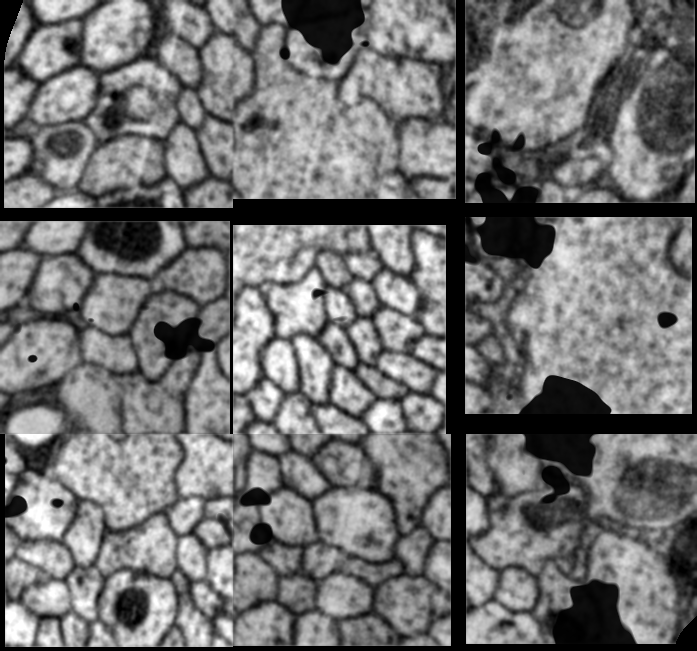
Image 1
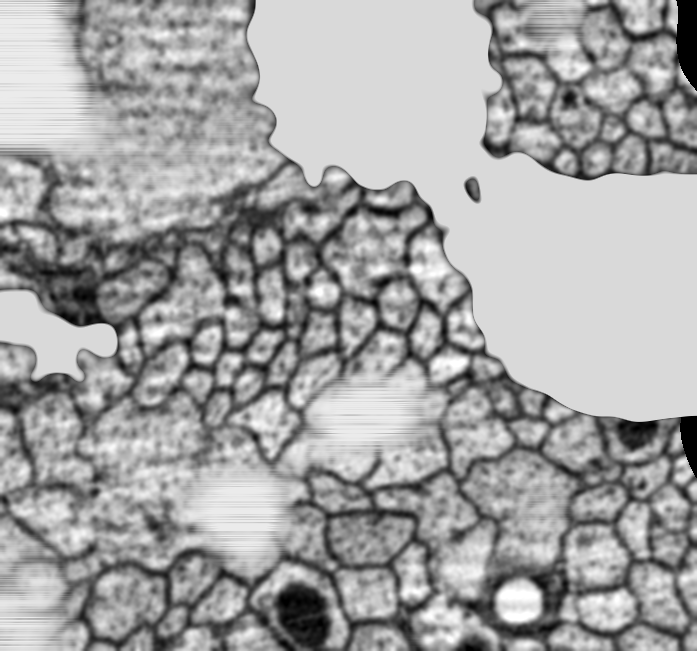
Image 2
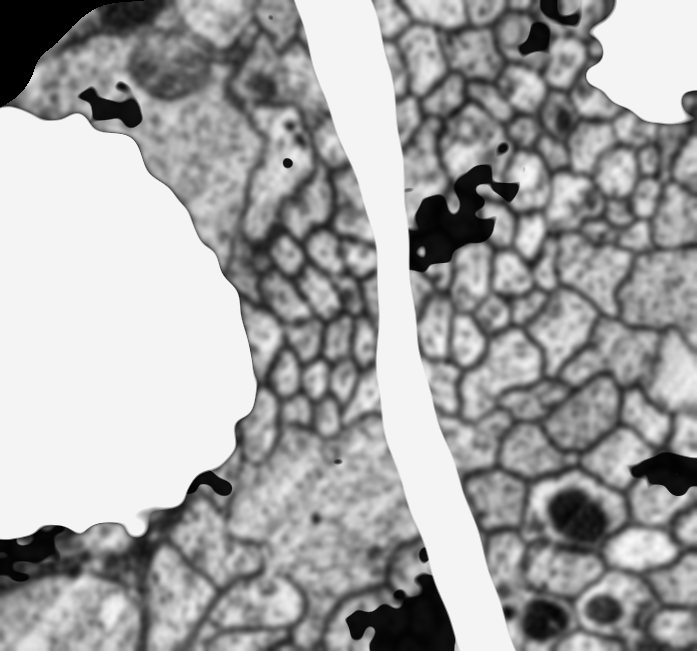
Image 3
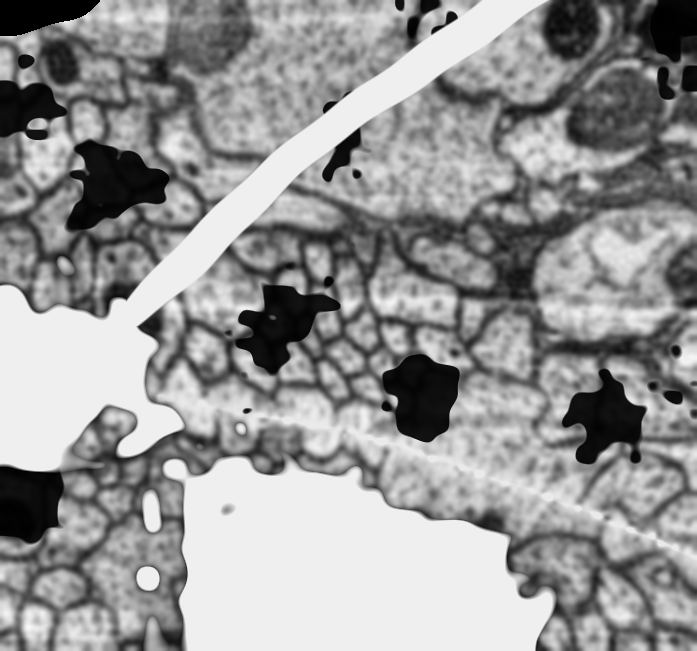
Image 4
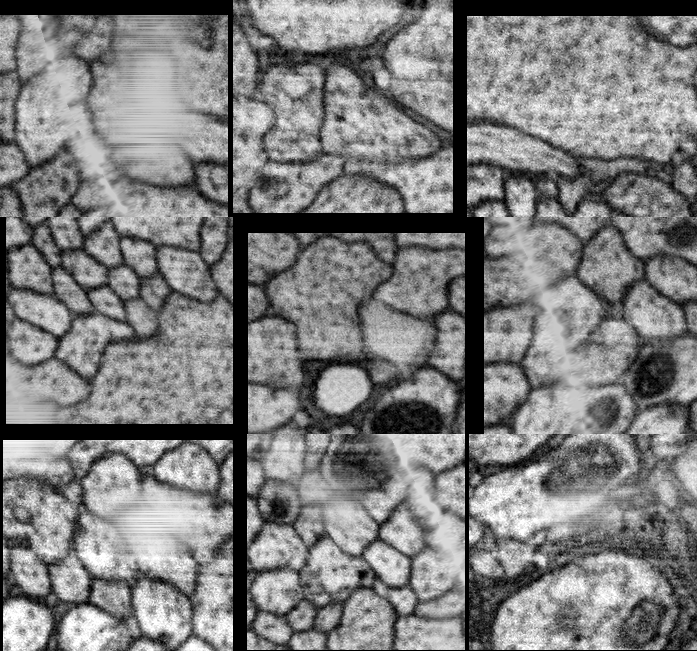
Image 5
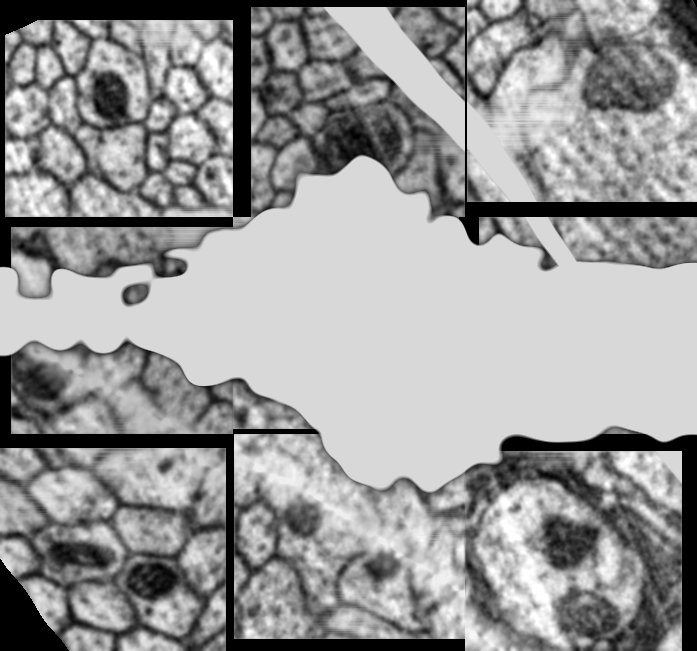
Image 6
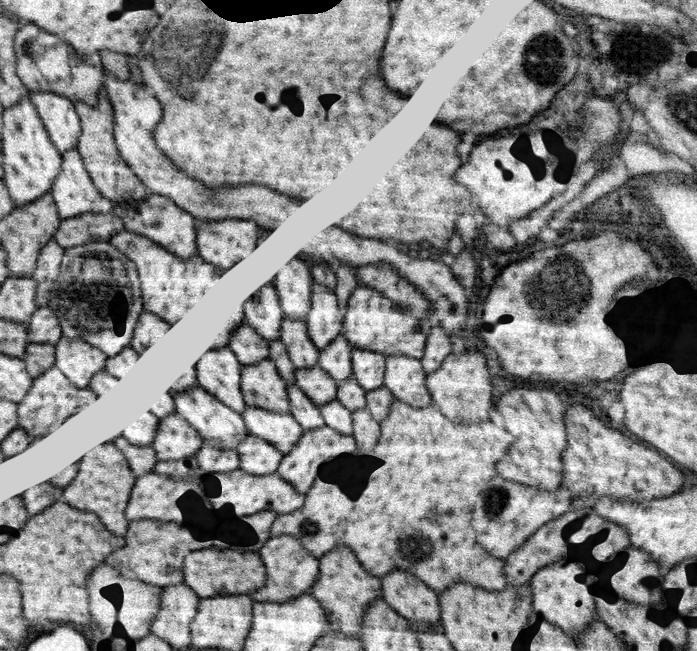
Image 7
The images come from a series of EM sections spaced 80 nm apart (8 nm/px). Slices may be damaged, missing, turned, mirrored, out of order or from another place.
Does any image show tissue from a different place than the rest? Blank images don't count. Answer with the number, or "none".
none

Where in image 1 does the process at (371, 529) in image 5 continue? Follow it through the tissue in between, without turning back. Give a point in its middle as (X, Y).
(288, 515)

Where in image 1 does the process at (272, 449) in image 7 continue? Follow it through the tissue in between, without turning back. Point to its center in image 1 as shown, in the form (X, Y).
(280, 364)

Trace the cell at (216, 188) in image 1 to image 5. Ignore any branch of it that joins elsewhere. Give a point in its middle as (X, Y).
(610, 270)

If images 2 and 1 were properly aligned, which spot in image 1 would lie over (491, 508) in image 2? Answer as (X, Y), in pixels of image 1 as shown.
(132, 442)

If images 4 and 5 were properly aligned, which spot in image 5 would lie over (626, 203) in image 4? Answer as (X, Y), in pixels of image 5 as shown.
(588, 550)

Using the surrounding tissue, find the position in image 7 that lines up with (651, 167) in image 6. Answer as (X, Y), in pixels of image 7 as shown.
(281, 63)

